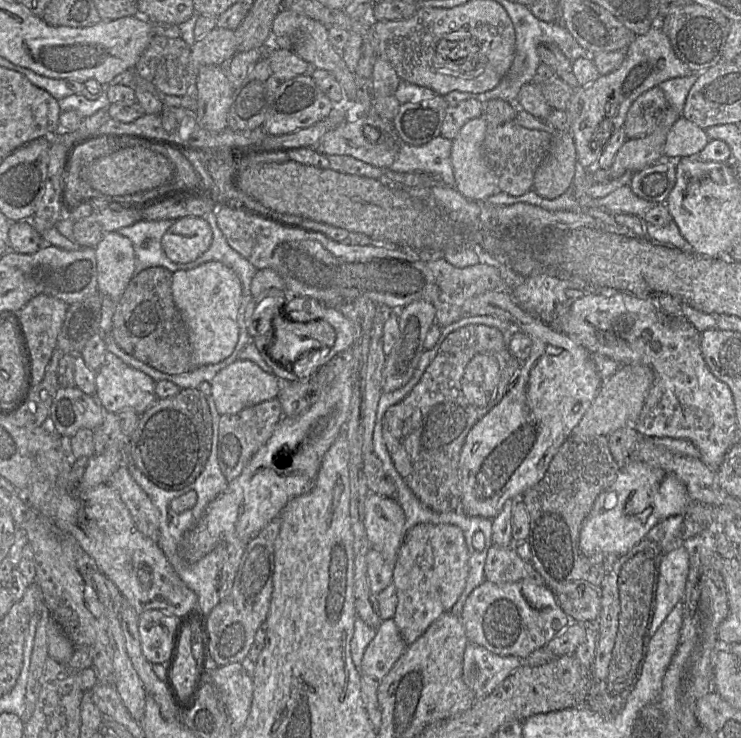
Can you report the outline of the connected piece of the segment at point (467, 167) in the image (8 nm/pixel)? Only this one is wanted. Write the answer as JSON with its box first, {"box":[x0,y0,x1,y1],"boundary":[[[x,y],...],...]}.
{"box":[451,117,500,202],"boundary":[[[482,117],[466,122],[458,135],[452,141],[451,164],[455,178],[454,187],[466,199],[483,202],[488,197],[500,192],[498,179],[488,165],[483,153],[483,141],[487,129],[487,122]]]}

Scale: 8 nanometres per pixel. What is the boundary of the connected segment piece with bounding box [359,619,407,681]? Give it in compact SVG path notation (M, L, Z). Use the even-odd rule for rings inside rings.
M385 619L376 629L376 634L365 649L361 665L361 675L382 680L395 662L404 653L407 644L392 619Z

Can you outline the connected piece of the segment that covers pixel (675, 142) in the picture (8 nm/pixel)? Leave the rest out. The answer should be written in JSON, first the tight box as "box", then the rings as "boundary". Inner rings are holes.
{"box":[663,117,709,160],"boundary":[[[680,117],[667,134],[663,149],[664,159],[678,160],[683,157],[696,157],[708,142],[709,138],[705,129]]]}

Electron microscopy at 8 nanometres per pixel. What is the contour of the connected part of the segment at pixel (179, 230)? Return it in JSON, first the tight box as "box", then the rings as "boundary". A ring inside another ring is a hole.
{"box":[161,216,212,264],"boundary":[[[188,216],[173,222],[164,234],[161,245],[172,262],[186,264],[206,252],[212,239],[212,229],[203,217]]]}

